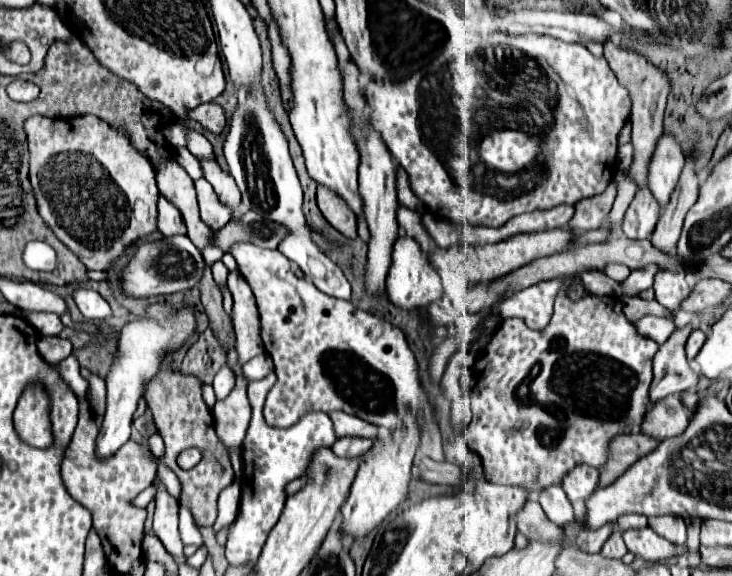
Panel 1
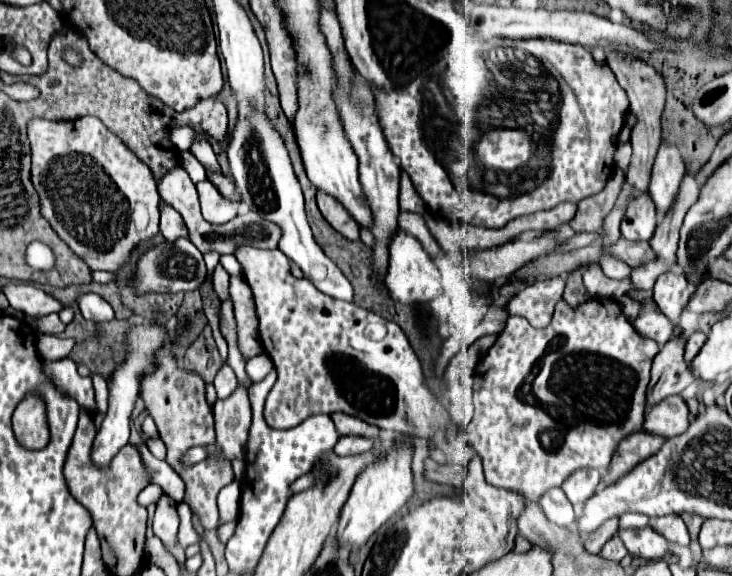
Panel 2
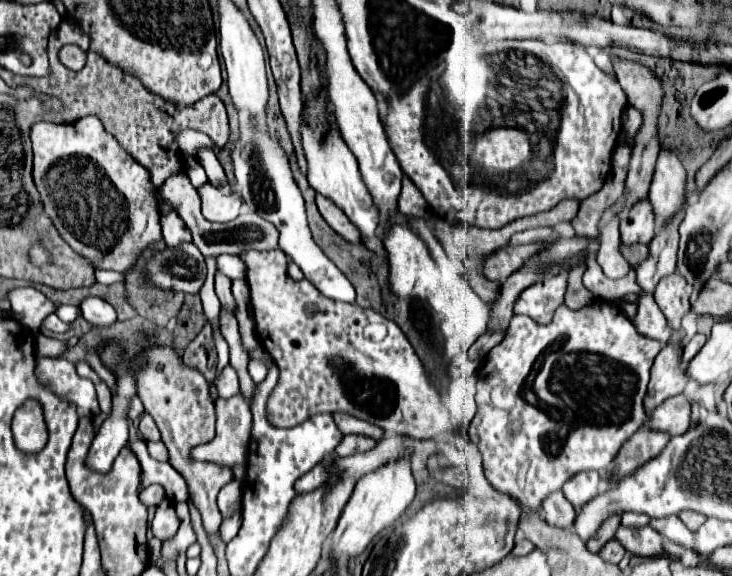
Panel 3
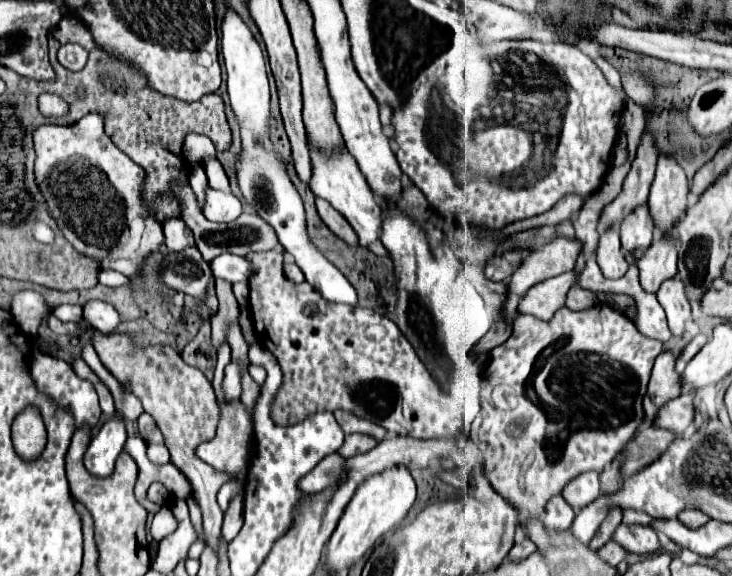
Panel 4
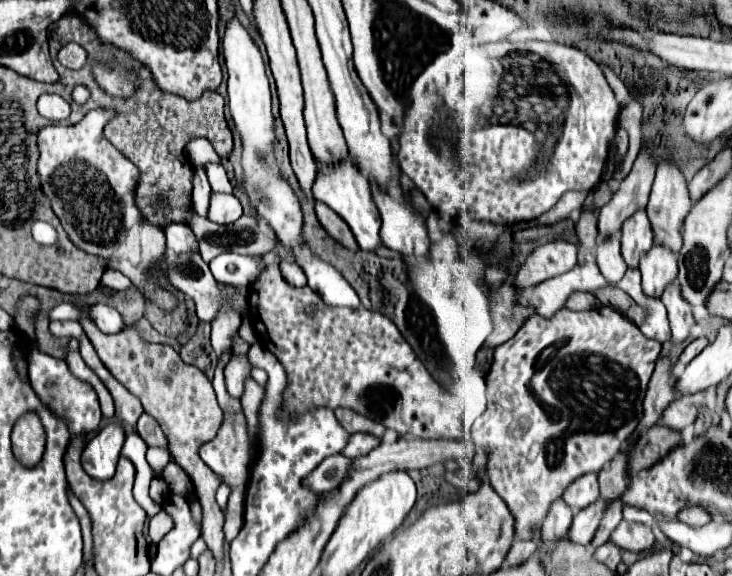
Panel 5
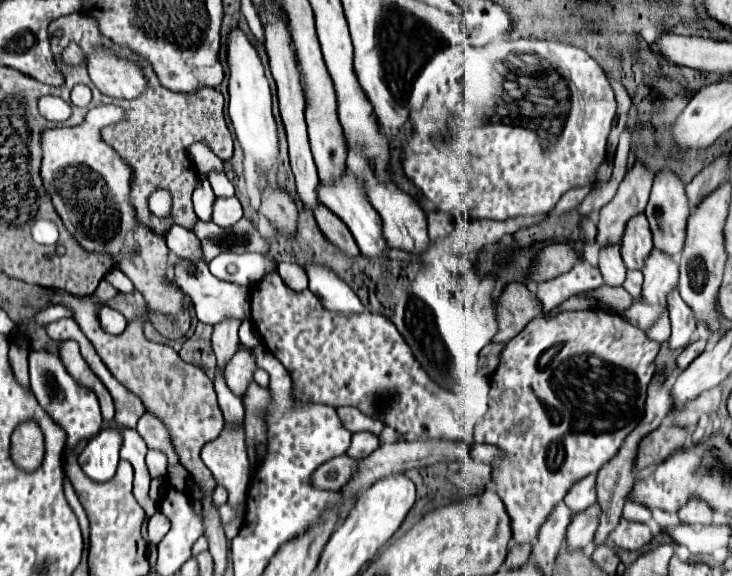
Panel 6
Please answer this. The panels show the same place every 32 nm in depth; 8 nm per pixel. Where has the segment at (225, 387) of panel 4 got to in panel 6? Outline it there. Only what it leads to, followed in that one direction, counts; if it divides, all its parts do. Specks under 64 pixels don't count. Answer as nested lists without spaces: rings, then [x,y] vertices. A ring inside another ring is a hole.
[[[240,350],[230,358],[230,362],[224,368],[224,378],[234,396],[242,396],[246,392],[246,384],[252,380],[254,370],[256,364],[252,360],[250,350]]]

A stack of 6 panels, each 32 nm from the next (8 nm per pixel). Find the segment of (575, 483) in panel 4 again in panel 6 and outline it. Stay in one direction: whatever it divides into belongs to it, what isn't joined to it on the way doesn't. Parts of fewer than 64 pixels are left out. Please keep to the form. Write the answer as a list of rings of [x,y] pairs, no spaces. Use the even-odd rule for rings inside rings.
[[[596,474],[592,476],[586,476],[584,480],[578,480],[570,490],[568,494],[564,496],[564,502],[566,506],[576,514],[576,512],[582,512],[584,508],[592,506],[596,502]]]

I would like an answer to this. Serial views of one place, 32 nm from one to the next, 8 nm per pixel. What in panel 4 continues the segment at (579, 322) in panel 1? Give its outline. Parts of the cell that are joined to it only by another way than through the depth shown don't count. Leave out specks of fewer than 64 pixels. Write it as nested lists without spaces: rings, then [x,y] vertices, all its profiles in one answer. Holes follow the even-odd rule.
[[[602,302],[594,304],[592,308],[580,310],[580,312],[566,310],[566,306],[562,306],[550,322],[536,320],[534,316],[516,316],[514,318],[510,338],[490,352],[490,362],[482,372],[482,392],[480,392],[482,410],[480,410],[480,418],[476,418],[472,422],[470,438],[480,448],[480,452],[484,454],[484,474],[486,474],[488,482],[492,484],[492,488],[498,494],[502,494],[518,510],[520,524],[524,524],[532,518],[536,518],[536,520],[542,518],[544,504],[548,502],[548,496],[554,496],[556,492],[562,492],[562,488],[568,480],[572,480],[580,472],[588,472],[588,470],[602,472],[604,466],[610,464],[620,454],[620,448],[624,448],[624,444],[634,436],[634,432],[638,430],[638,426],[644,420],[642,398],[646,394],[646,384],[648,384],[648,378],[650,378],[654,358],[660,352],[662,352],[662,342],[646,338],[644,334],[638,332],[638,328],[634,326],[634,322],[628,316],[624,316],[618,308],[614,308],[610,304],[602,304]]]

